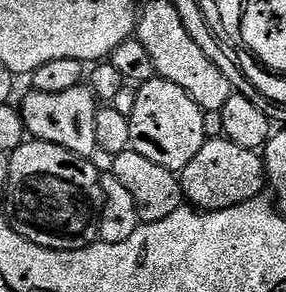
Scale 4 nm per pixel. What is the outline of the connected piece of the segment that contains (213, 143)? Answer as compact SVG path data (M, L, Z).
M226 137L206 140L195 160L180 171L179 177L184 201L204 211L235 208L247 200L262 197L261 189L267 186L264 157L256 150L239 148L239 144Z

